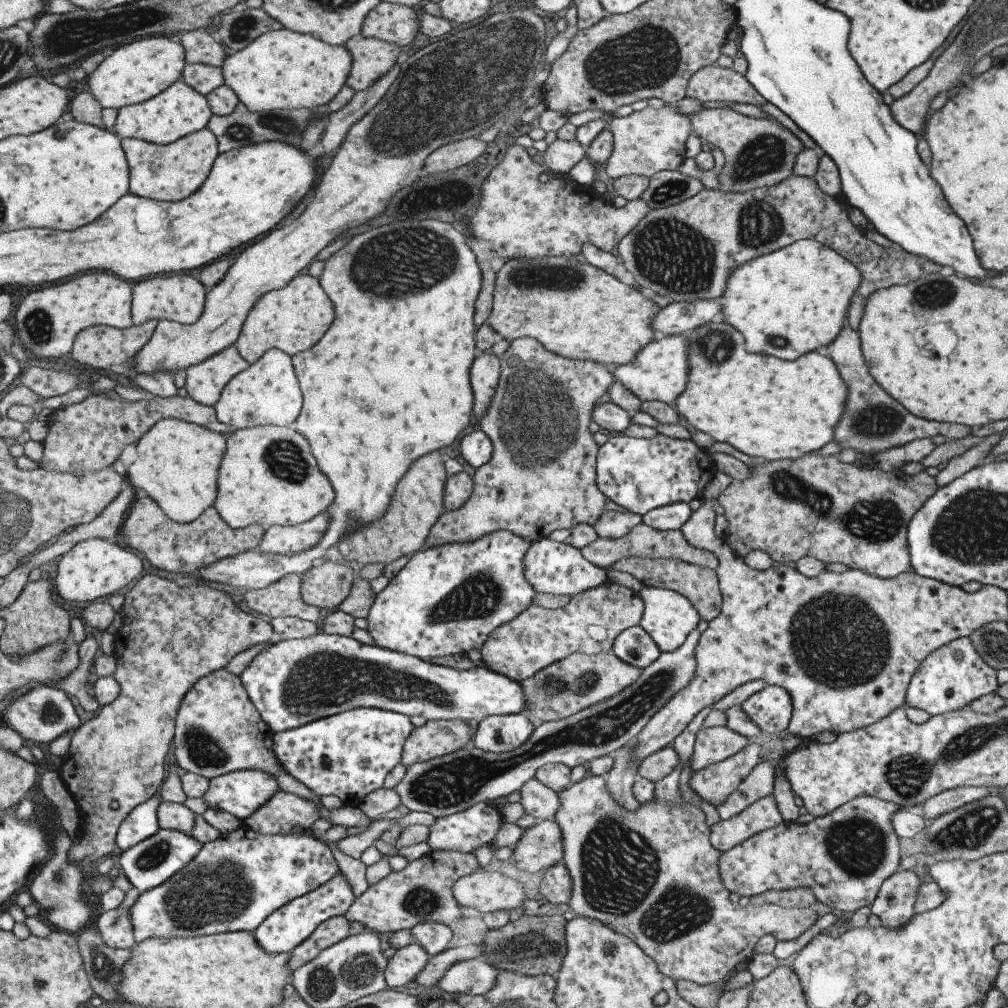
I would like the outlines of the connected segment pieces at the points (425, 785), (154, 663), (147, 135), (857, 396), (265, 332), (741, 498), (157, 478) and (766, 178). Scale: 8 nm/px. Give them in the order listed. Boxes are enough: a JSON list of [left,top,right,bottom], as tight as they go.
[[392,629,700,819],[56,575,275,867],[112,79,212,146],[821,324,971,456],[233,274,333,364],[707,441,936,579],[125,419,226,522],[689,109,804,193]]

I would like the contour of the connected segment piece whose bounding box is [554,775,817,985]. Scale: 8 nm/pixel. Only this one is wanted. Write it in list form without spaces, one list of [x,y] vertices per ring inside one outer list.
[[[591,775],[587,778],[582,778],[580,781],[571,783],[567,788],[564,788],[558,796],[558,807],[554,812],[555,822],[561,830],[562,836],[562,863],[568,870],[570,878],[570,895],[567,899],[569,908],[577,914],[578,917],[589,917],[599,920],[600,923],[607,925],[611,930],[624,934],[630,938],[653,962],[659,969],[661,974],[668,976],[671,980],[676,981],[681,979],[698,985],[713,985],[717,981],[721,981],[728,972],[735,968],[739,961],[748,961],[752,956],[752,948],[763,935],[772,936],[776,942],[795,940],[799,938],[809,926],[813,925],[817,920],[813,910],[797,907],[783,907],[774,904],[765,904],[757,907],[748,904],[746,907],[741,907],[737,903],[731,903],[728,898],[728,890],[722,885],[716,870],[719,855],[718,850],[715,850],[708,841],[709,827],[705,825],[704,816],[701,808],[696,808],[683,801],[683,806],[678,806],[674,803],[669,806],[666,803],[653,800],[651,803],[640,805],[637,810],[623,810],[608,793],[604,776]]]

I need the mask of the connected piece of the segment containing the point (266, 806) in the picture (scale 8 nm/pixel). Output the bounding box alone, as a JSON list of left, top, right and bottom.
[241,790,319,835]

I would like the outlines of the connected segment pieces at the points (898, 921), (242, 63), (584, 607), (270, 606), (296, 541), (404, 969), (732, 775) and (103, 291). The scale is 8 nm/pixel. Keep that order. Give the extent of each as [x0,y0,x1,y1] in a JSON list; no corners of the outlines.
[[869,868,919,931],[219,29,351,112],[480,580,643,683],[245,574,321,622],[257,513,328,555],[383,942,429,988],[687,744,761,807],[13,271,132,358]]

